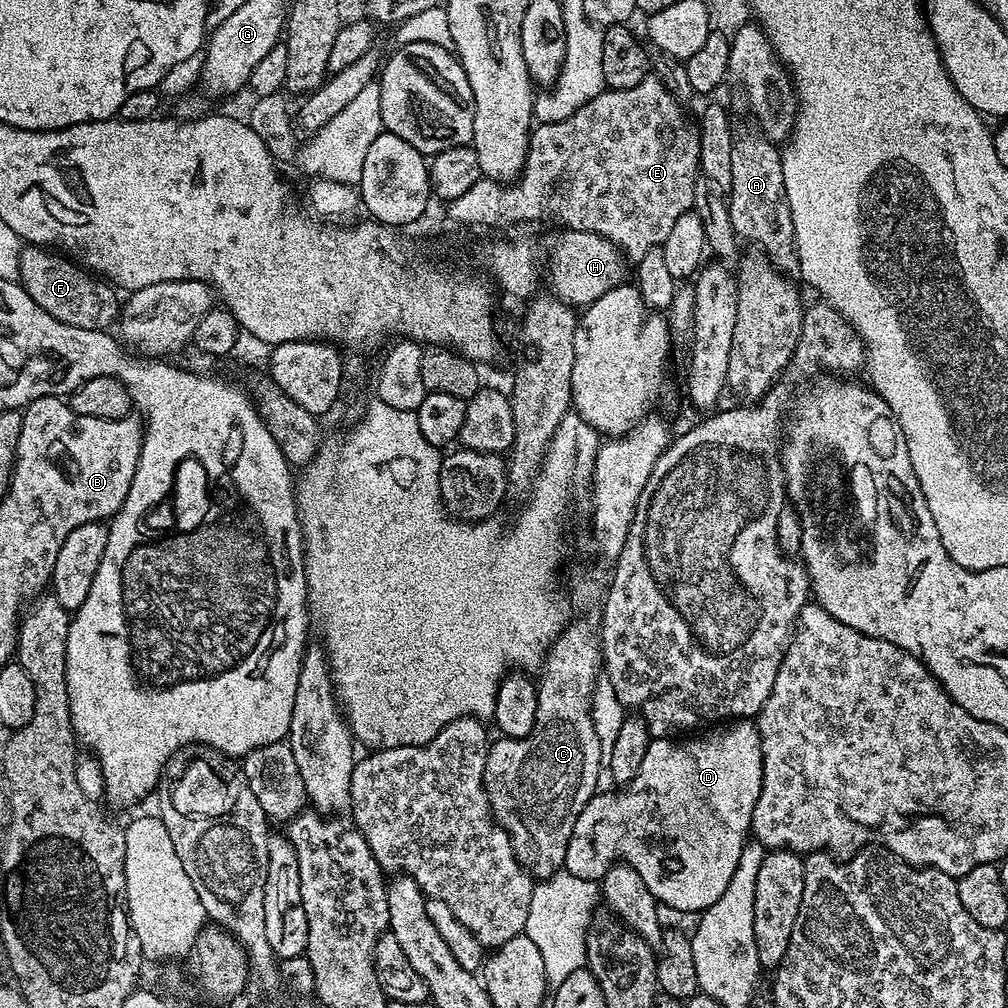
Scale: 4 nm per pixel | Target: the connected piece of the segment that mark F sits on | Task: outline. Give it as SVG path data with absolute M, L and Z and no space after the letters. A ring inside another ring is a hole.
M28 246L21 251L18 283L28 297L42 306L46 314L56 316L58 322L85 328L88 333L111 329L118 316L113 285L97 278L87 267L71 264L66 257L48 251L52 250L44 246Z

